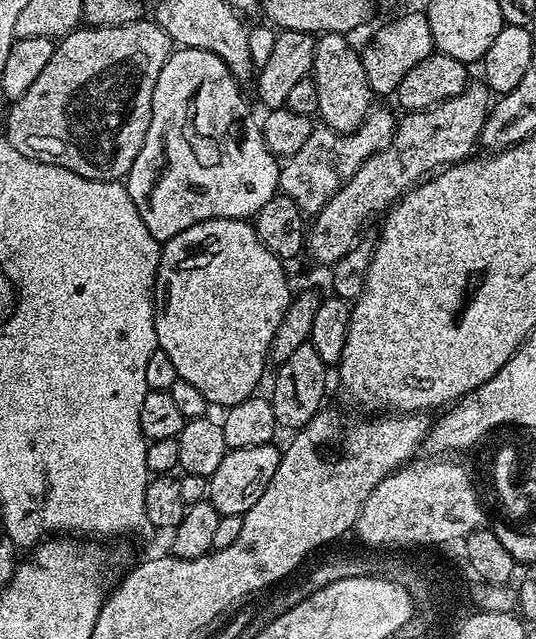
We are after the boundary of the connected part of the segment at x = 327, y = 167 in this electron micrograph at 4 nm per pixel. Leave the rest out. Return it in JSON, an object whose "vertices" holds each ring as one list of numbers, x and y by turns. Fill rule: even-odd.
{"vertices":[[376,107,353,133,336,133,327,127,313,128,310,139,306,139,306,143,302,143,302,147,298,147,298,151,283,162,279,192,294,199,305,215,314,215,352,178,354,171,358,171,358,167,370,159,370,155,388,146,397,120,397,114]]}

